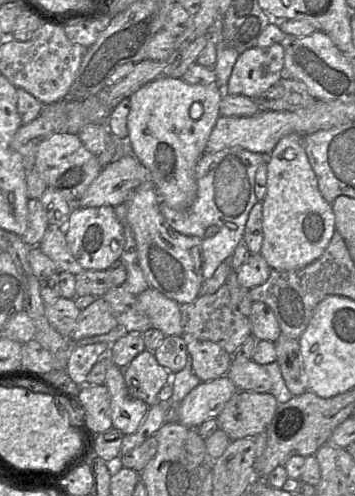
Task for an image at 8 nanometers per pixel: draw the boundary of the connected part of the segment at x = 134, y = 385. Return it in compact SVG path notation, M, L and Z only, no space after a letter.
M144 350L124 368L124 382L129 395L143 400L148 406L157 402L157 394L165 384L171 384L171 376L161 366L153 351Z

